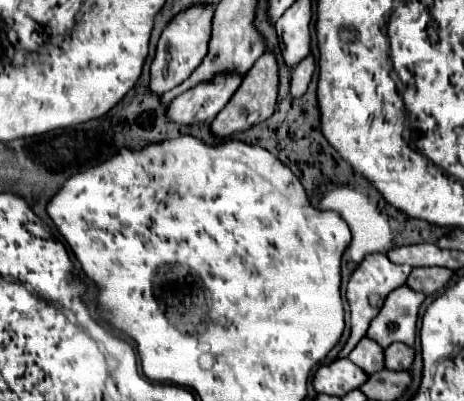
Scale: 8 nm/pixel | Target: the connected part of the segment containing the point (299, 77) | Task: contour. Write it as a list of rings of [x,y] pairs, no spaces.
[[[307,56],[307,58],[293,70],[293,76],[291,76],[291,96],[293,96],[293,98],[301,98],[301,96],[305,94],[313,70],[315,70],[313,56]]]

